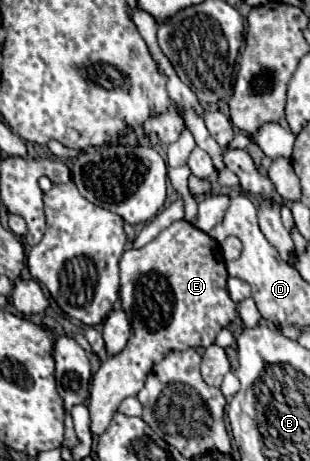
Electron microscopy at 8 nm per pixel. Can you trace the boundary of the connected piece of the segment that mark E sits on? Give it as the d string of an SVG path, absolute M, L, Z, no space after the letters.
M189 221L171 223L141 249L125 249L119 259L119 273L121 309L131 323L131 337L127 347L103 361L93 375L87 403L93 435L105 433L119 403L141 391L151 365L169 351L209 347L215 335L237 317L237 305L227 293L227 271L219 243Z

